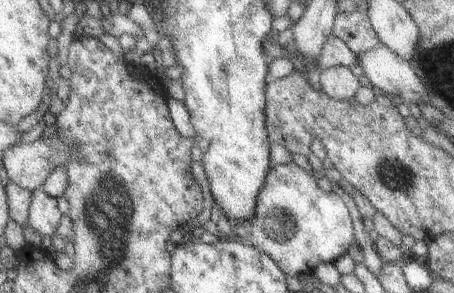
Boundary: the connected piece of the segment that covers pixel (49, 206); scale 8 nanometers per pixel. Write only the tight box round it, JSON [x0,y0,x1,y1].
[29,188,64,237]

